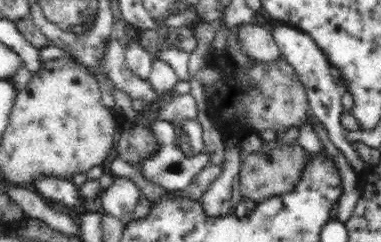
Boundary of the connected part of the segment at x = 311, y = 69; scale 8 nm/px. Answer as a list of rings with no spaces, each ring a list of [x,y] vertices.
[[[277,22],[272,30],[273,38],[280,48],[280,53],[283,58],[294,69],[298,80],[305,87],[305,92],[308,98],[310,113],[315,116],[316,120],[326,126],[328,130],[328,140],[331,141],[344,155],[349,163],[349,166],[355,172],[361,172],[365,168],[365,161],[359,157],[354,144],[351,144],[345,138],[345,128],[341,125],[341,114],[345,112],[341,105],[341,96],[345,94],[345,87],[341,87],[337,83],[338,79],[332,74],[332,65],[325,56],[325,53],[317,46],[317,43],[303,31],[289,24]]]

